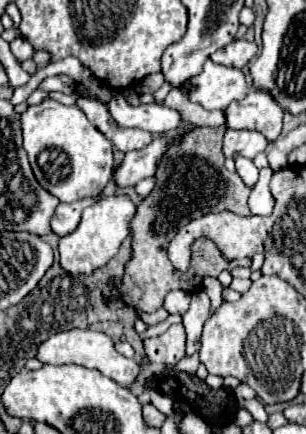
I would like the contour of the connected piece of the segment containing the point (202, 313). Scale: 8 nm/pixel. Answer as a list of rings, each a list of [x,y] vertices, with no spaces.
[[[195,292],[191,296],[191,306],[183,314],[183,326],[187,332],[187,356],[193,356],[201,348],[201,330],[207,318],[211,316],[209,312],[209,296],[205,292]]]

